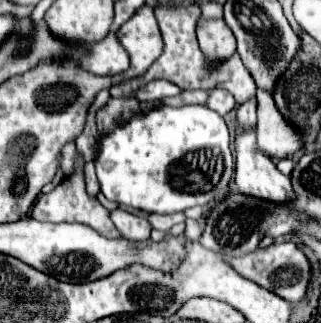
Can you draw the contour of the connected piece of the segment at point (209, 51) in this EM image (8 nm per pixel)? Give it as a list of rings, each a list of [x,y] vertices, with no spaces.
[[[200,20],[198,22],[198,42],[202,54],[211,64],[220,64],[226,58],[230,58],[236,52],[234,34],[230,34],[230,28],[224,20]]]

